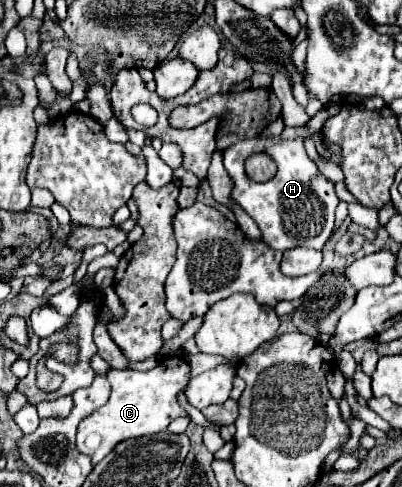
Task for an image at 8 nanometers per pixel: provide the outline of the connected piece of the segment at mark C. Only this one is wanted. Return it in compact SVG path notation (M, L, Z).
M171 355L159 359L159 365L151 371L109 369L107 379L111 383L109 401L83 419L77 429L77 449L89 455L93 465L107 457L121 441L165 431L173 419L185 415L177 403L177 393L189 381L189 365L183 357Z

